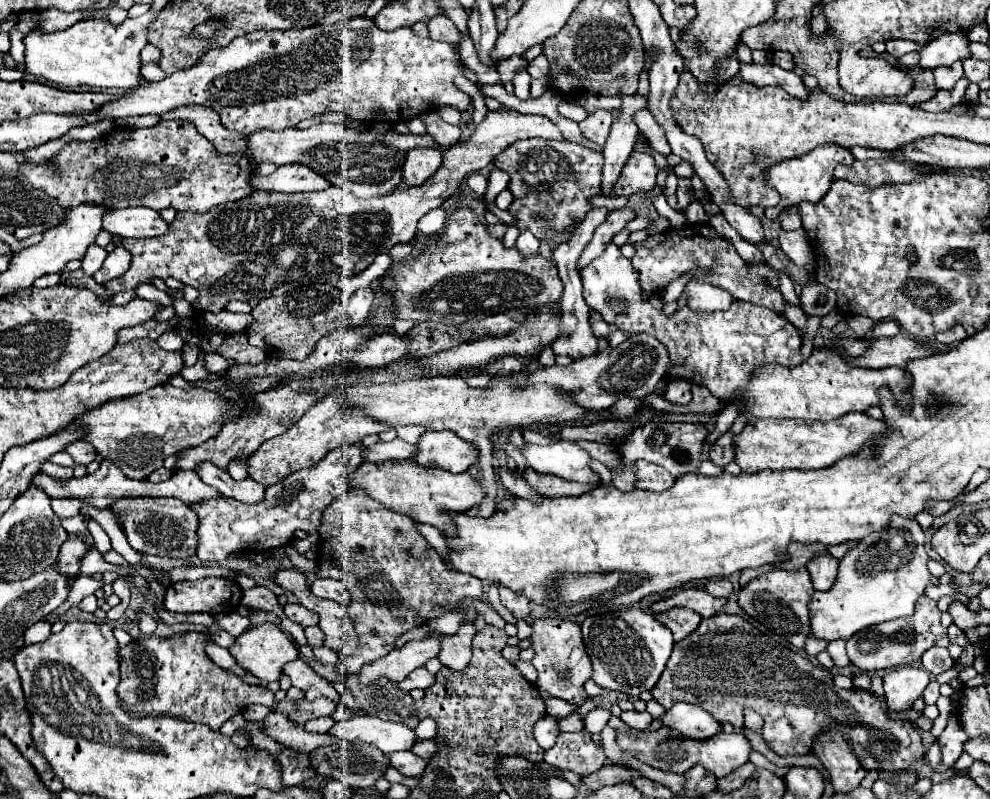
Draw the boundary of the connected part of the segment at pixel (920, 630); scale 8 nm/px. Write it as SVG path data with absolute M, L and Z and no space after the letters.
M923 595L921 601L917 601L915 615L913 617L901 617L885 623L877 623L873 627L867 627L859 633L855 633L847 641L847 655L855 667L861 671L877 671L877 669L891 669L899 665L909 665L921 659L921 655L931 647L947 647L949 637L947 629L941 625L941 611L937 603Z

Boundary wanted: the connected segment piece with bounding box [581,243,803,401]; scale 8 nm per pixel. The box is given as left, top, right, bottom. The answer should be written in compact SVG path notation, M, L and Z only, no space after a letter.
M607 243L605 251L581 269L583 295L593 311L599 311L603 319L617 329L625 329L629 335L649 333L655 335L669 349L671 367L667 379L691 379L691 383L707 387L717 399L733 401L751 383L757 369L769 363L783 367L797 367L803 363L799 353L799 331L781 315L767 307L759 307L747 301L733 301L727 311L697 315L689 307L665 317L643 301L643 291L637 285L637 273L629 259L625 259L615 243Z

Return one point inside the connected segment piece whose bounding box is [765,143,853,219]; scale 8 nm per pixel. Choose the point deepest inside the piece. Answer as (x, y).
(806, 178)

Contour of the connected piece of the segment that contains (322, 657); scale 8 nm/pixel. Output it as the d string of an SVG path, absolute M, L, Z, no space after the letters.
M321 647L321 649L317 649L315 651L315 657L323 663L323 665L331 665L331 667L337 667L337 663L339 663L339 657L331 651L331 649L327 649L327 647Z

